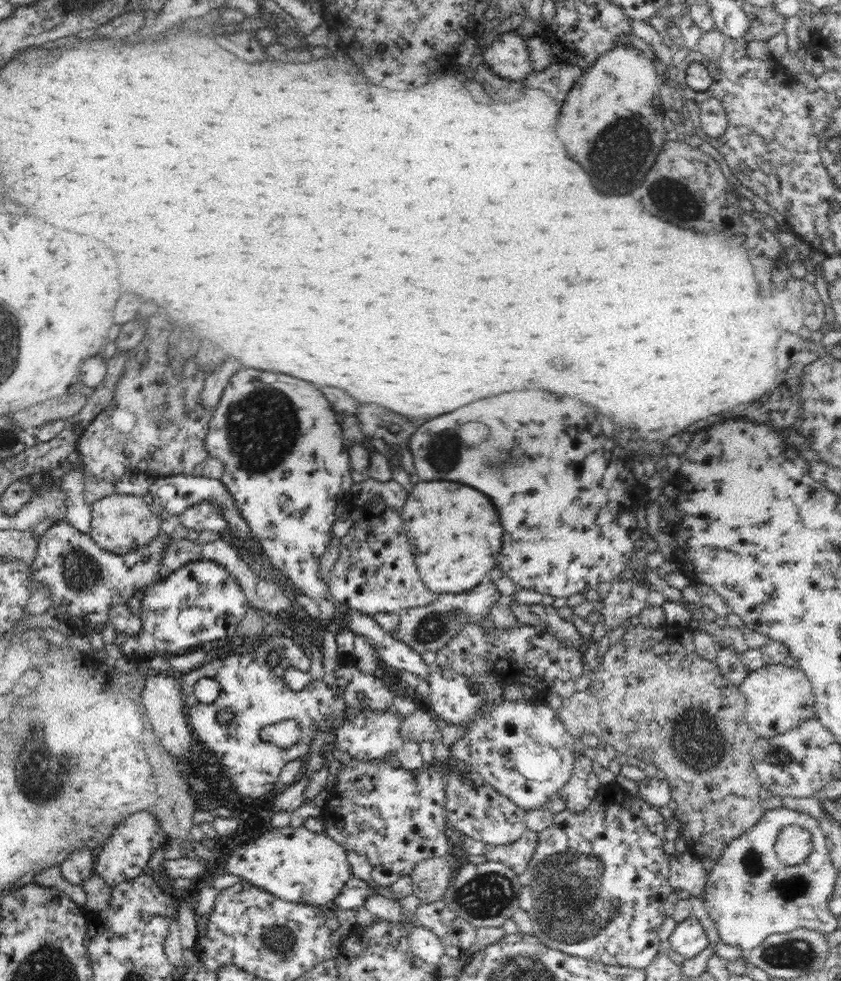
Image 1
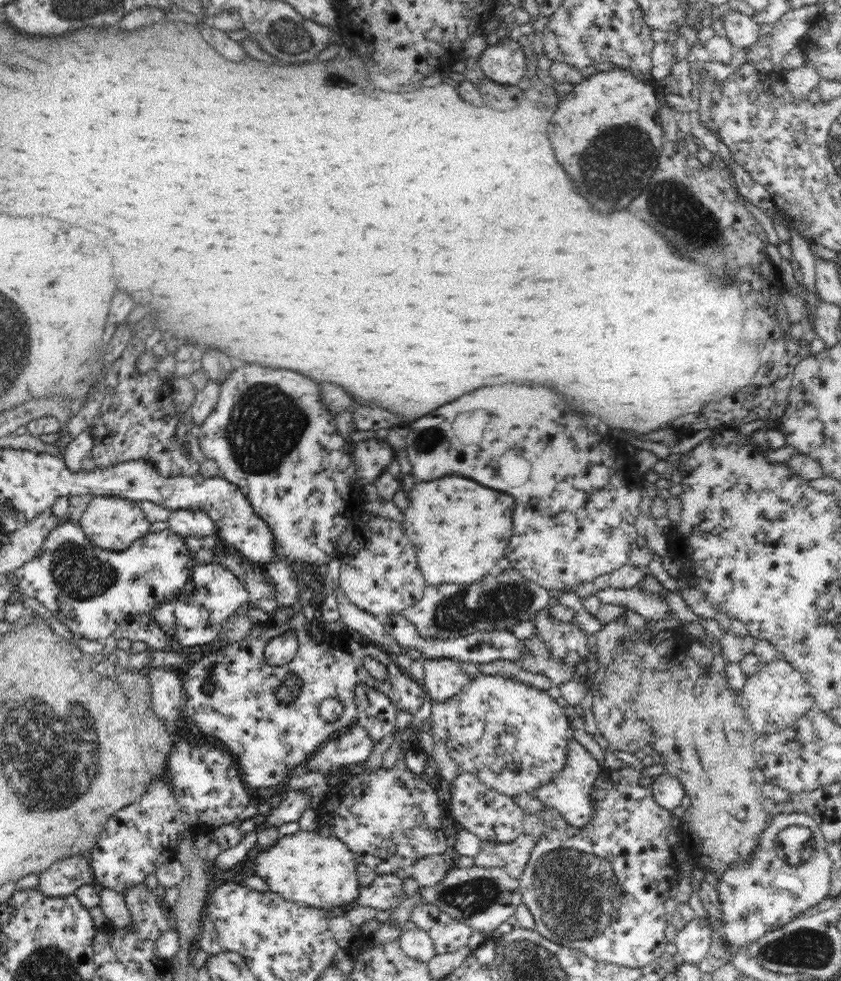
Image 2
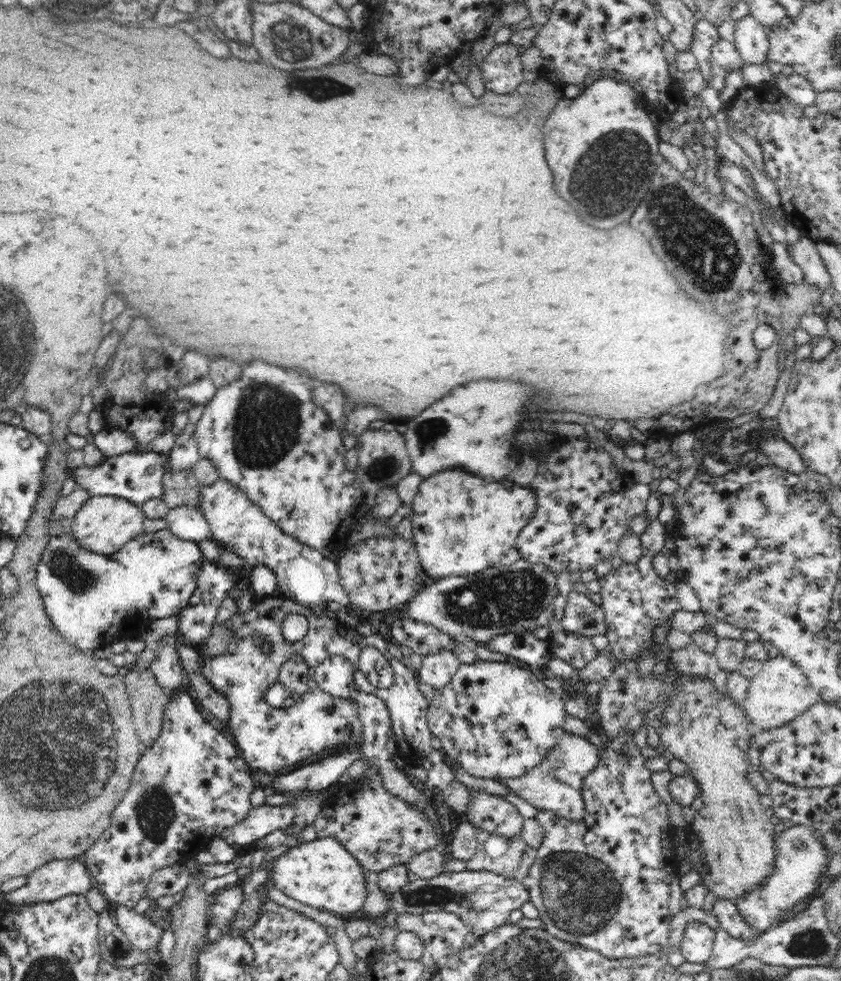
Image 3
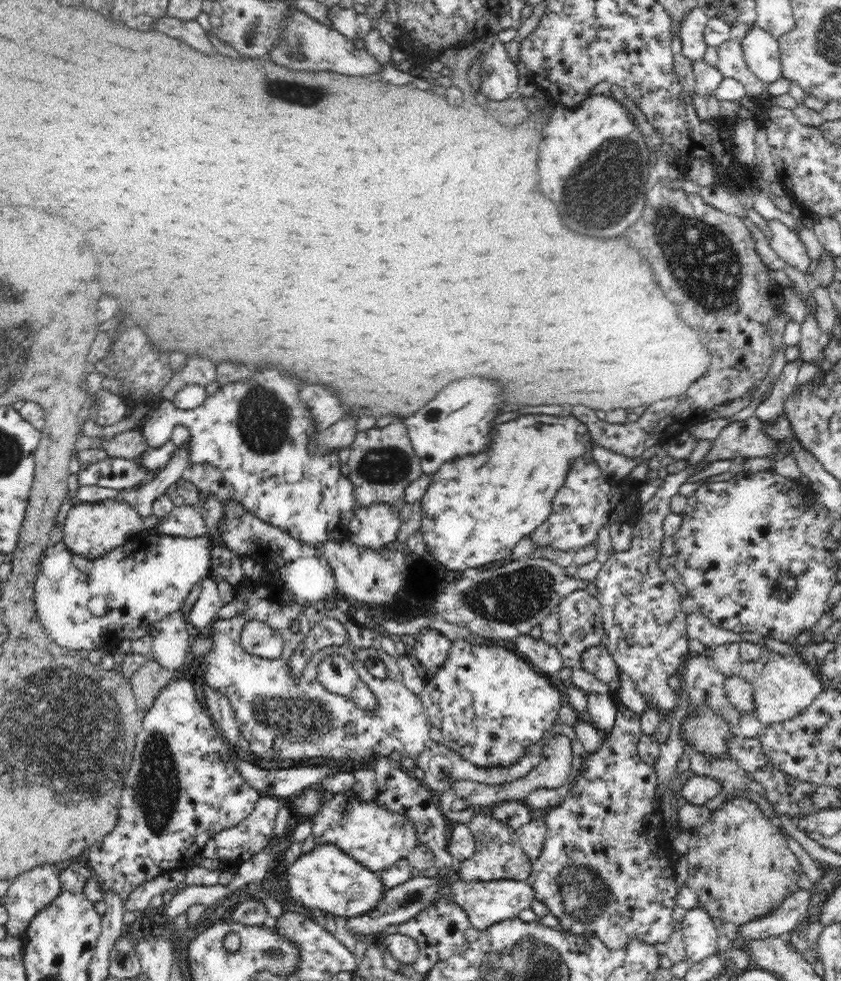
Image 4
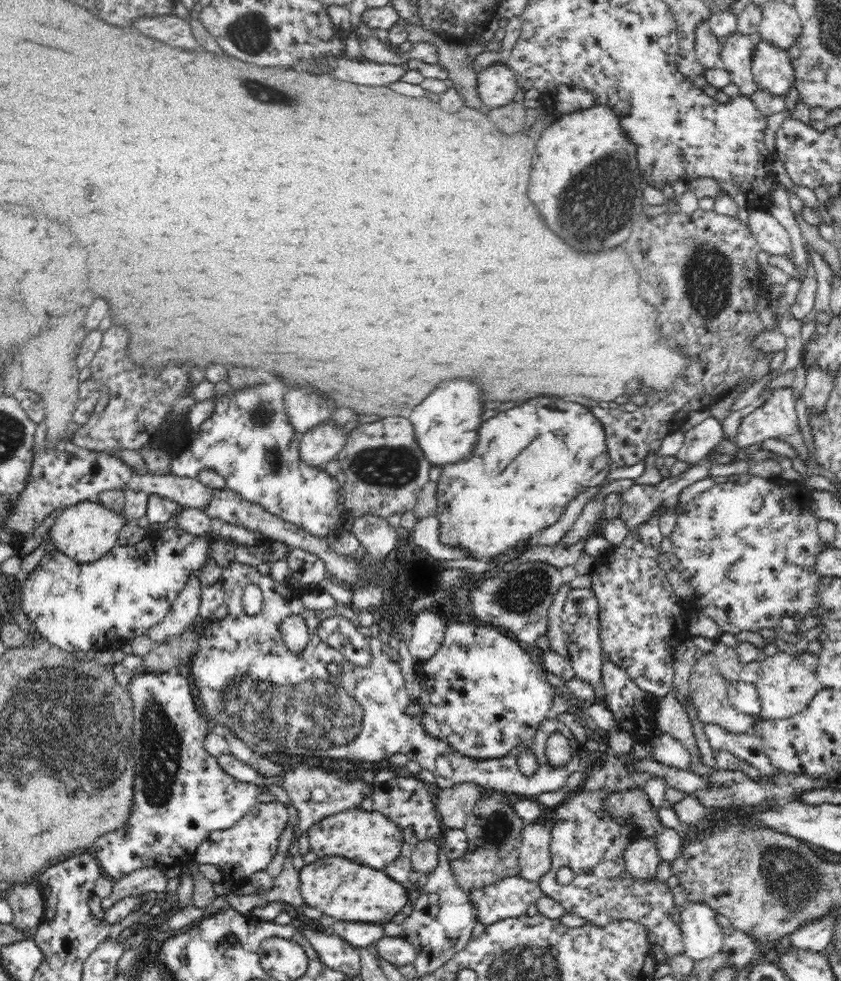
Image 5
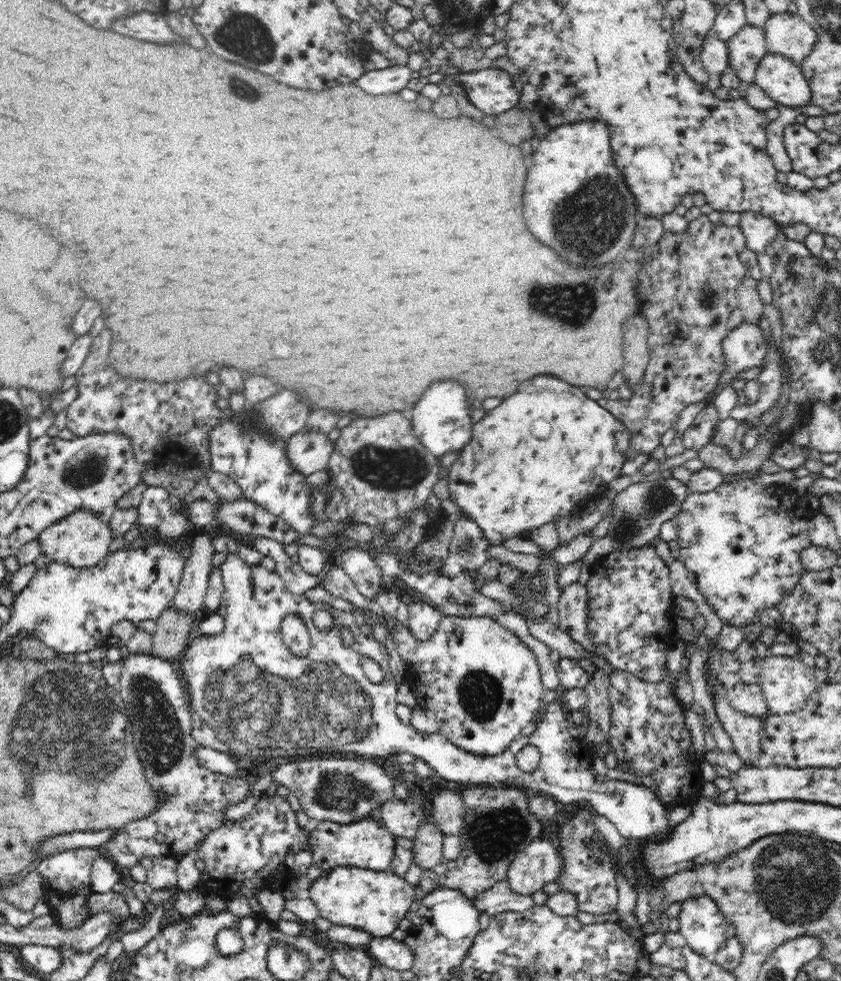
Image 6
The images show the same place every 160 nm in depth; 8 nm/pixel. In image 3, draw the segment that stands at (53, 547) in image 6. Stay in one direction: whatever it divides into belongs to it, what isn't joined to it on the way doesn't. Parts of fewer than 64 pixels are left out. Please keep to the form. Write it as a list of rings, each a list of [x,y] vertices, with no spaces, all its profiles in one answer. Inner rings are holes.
[[[91,497],[72,518],[72,536],[78,545],[96,554],[112,555],[122,549],[130,540],[144,534],[146,517],[144,510],[124,498]]]

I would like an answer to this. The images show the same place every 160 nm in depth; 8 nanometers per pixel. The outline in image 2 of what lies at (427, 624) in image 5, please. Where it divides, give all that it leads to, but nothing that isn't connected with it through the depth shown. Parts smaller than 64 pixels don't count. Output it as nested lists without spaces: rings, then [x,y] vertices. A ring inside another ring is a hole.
[[[425,659],[423,685],[432,703],[457,697],[472,678],[482,675],[479,665],[456,659]]]

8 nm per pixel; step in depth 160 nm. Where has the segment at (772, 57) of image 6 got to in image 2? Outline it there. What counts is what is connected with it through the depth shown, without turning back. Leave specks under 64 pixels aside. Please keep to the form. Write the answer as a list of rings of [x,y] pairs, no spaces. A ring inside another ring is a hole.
[[[728,10],[725,11],[721,21],[725,29],[725,37],[734,49],[750,48],[757,44],[760,25],[754,22],[754,18]]]

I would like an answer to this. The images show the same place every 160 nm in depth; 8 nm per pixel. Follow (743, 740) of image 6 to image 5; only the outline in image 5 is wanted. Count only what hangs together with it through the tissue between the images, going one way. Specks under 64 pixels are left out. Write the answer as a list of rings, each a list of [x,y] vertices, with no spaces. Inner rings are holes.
[[[714,653],[704,654],[700,657],[690,675],[690,696],[696,709],[699,722],[704,725],[715,724],[734,734],[751,733],[754,717],[738,712],[728,700],[727,681],[718,670]]]

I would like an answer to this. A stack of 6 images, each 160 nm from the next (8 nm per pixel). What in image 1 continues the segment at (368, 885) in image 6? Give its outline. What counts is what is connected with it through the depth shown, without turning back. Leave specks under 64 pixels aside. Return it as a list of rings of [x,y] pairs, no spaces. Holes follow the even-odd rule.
[[[308,825],[270,828],[254,840],[236,846],[224,863],[230,875],[288,902],[326,908],[351,879],[347,850],[323,830]]]

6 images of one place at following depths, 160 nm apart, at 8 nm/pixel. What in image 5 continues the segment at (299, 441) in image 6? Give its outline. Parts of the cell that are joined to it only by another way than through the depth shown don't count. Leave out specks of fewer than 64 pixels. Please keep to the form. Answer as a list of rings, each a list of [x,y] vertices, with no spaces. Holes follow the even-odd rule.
[[[334,421],[316,425],[300,437],[300,459],[308,466],[323,468],[344,448],[348,434]]]

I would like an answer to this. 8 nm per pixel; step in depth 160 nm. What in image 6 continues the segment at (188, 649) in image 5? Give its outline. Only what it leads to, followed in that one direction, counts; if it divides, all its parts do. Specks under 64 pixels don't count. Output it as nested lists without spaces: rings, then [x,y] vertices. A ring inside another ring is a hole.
[[[171,606],[155,623],[150,655],[178,663],[196,633],[193,616],[178,612]]]

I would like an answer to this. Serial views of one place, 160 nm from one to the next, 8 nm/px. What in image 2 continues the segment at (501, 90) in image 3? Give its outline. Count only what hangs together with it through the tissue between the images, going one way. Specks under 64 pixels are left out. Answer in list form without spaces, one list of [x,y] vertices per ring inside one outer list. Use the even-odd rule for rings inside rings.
[[[510,38],[500,40],[496,46],[488,46],[484,55],[477,60],[487,78],[502,85],[515,85],[525,76],[526,56],[519,44]]]

